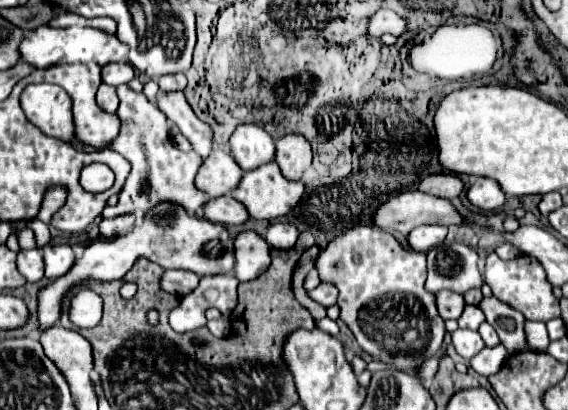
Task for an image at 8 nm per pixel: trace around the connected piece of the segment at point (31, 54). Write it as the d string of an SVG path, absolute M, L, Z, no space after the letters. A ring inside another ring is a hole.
M40 26L36 30L28 30L18 50L20 50L20 60L30 64L34 70L70 62L96 62L98 66L112 62L126 62L126 44L118 42L116 36L106 36L104 32L82 26L70 26L70 28Z

